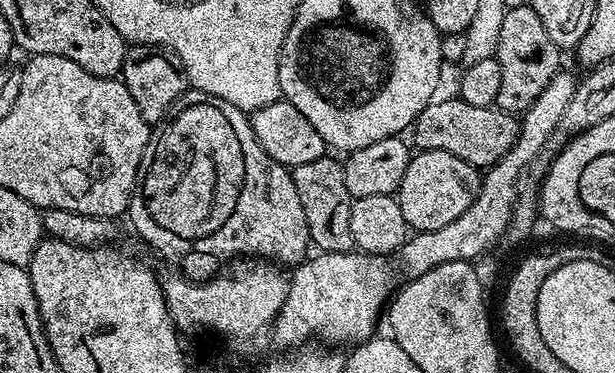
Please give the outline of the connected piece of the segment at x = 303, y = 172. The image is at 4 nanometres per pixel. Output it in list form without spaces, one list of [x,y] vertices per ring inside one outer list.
[[[324,156],[294,167],[291,179],[297,188],[297,196],[301,196],[301,208],[305,208],[312,243],[328,254],[345,254],[355,246],[353,232],[349,232],[349,212],[353,199],[349,188],[345,188],[342,161],[338,157],[331,157],[335,156]]]

